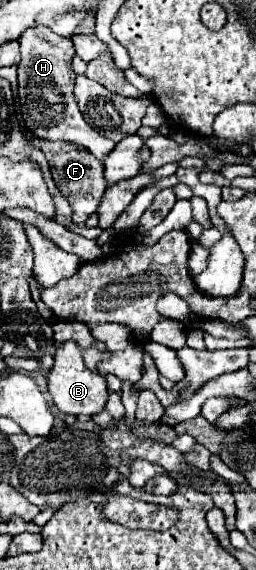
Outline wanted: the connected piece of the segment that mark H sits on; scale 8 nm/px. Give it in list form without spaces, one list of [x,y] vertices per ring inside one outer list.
[[[36,25],[26,29],[20,35],[20,69],[18,69],[18,97],[20,97],[20,107],[22,107],[22,117],[26,129],[36,135],[38,139],[48,139],[48,141],[68,141],[86,147],[96,159],[104,159],[114,147],[114,141],[98,135],[98,131],[90,129],[88,123],[84,121],[78,105],[74,103],[72,87],[76,73],[70,67],[72,57],[76,55],[72,39],[70,37],[60,37],[48,27]]]

